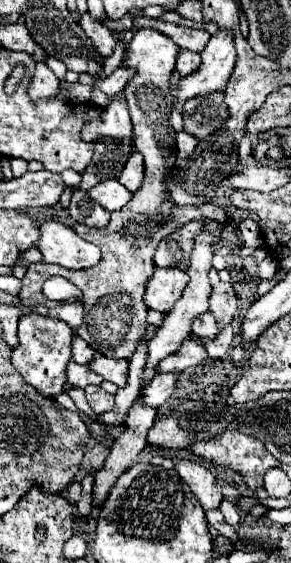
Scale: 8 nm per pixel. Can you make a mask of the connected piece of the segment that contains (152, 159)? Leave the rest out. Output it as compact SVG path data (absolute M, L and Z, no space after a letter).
M139 29L135 31L129 47L129 59L123 65L135 67L137 75L129 81L123 91L123 97L131 111L135 149L145 157L145 181L139 191L133 193L131 201L111 213L111 221L105 229L89 229L85 225L77 225L75 231L89 243L95 243L101 249L99 265L81 271L69 271L57 265L33 263L27 269L23 279L23 287L19 299L23 305L49 305L49 299L43 295L43 283L53 277L65 277L75 287L81 289L81 301L85 307L85 323L75 331L81 339L87 341L89 347L99 351L105 357L113 359L129 359L137 345L145 337L147 329L147 305L143 301L145 281L153 275L153 253L159 241L185 223L195 219L209 219L221 225L227 223L227 213L215 203L205 203L199 207L191 205L175 205L169 195L169 187L165 185L165 177L169 169L177 163L175 153L175 129L169 123L169 113L173 109L171 95L171 73L175 71L179 55L179 45L175 45L167 35L161 35L155 29Z

